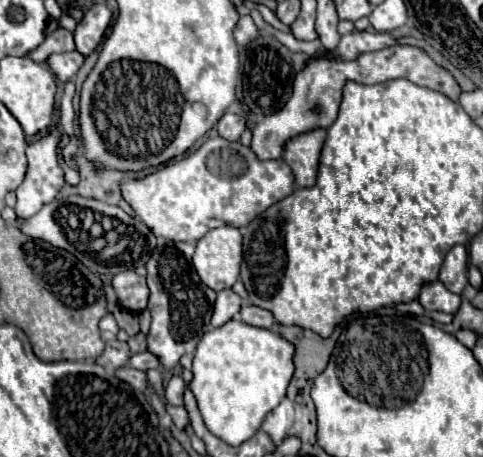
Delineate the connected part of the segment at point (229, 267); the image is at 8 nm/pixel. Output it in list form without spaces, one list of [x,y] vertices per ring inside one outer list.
[[[222,226],[210,230],[198,244],[192,264],[200,280],[214,292],[232,288],[242,262],[242,234],[238,228]]]

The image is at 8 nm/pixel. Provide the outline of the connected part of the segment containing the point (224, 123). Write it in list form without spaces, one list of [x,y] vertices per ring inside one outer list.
[[[226,112],[226,114],[218,120],[216,130],[218,130],[218,134],[220,134],[222,138],[226,138],[226,140],[240,140],[240,134],[246,130],[246,122],[244,122],[242,116]]]

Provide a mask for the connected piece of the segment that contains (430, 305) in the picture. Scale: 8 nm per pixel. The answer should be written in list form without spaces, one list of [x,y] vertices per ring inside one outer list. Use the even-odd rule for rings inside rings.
[[[434,282],[434,284],[426,284],[420,292],[418,302],[428,310],[440,310],[440,312],[448,312],[448,314],[456,314],[460,308],[460,296],[452,294],[442,282]]]

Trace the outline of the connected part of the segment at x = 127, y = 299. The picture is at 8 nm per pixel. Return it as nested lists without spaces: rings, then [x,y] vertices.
[[[120,272],[112,278],[112,286],[118,296],[118,304],[124,310],[132,314],[140,314],[142,310],[146,310],[150,290],[144,276],[138,276],[136,272]]]

